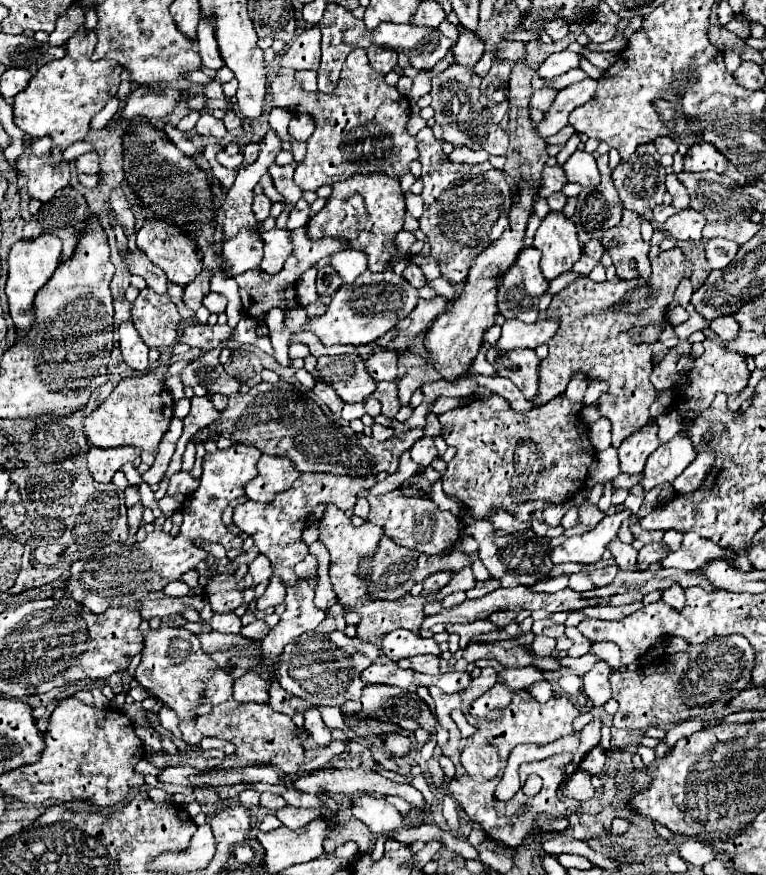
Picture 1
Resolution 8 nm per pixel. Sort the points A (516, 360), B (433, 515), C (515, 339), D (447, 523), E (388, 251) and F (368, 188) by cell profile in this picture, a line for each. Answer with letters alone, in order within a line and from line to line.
A
B D
C
E F

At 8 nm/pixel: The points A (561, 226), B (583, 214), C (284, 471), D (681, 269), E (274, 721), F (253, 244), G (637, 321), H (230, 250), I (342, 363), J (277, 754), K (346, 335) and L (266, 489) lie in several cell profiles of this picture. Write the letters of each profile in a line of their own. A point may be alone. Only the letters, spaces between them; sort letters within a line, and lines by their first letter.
A
B
C L
D G
E J
F H
I
K

